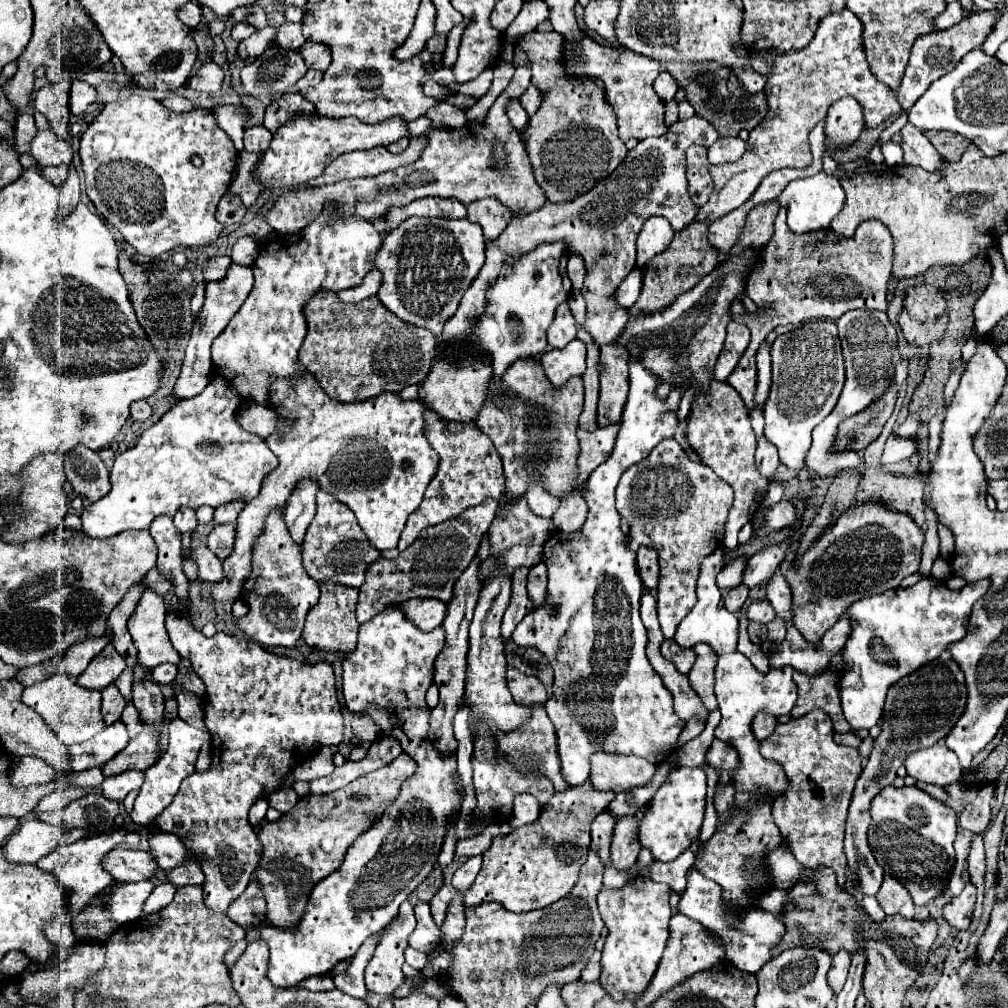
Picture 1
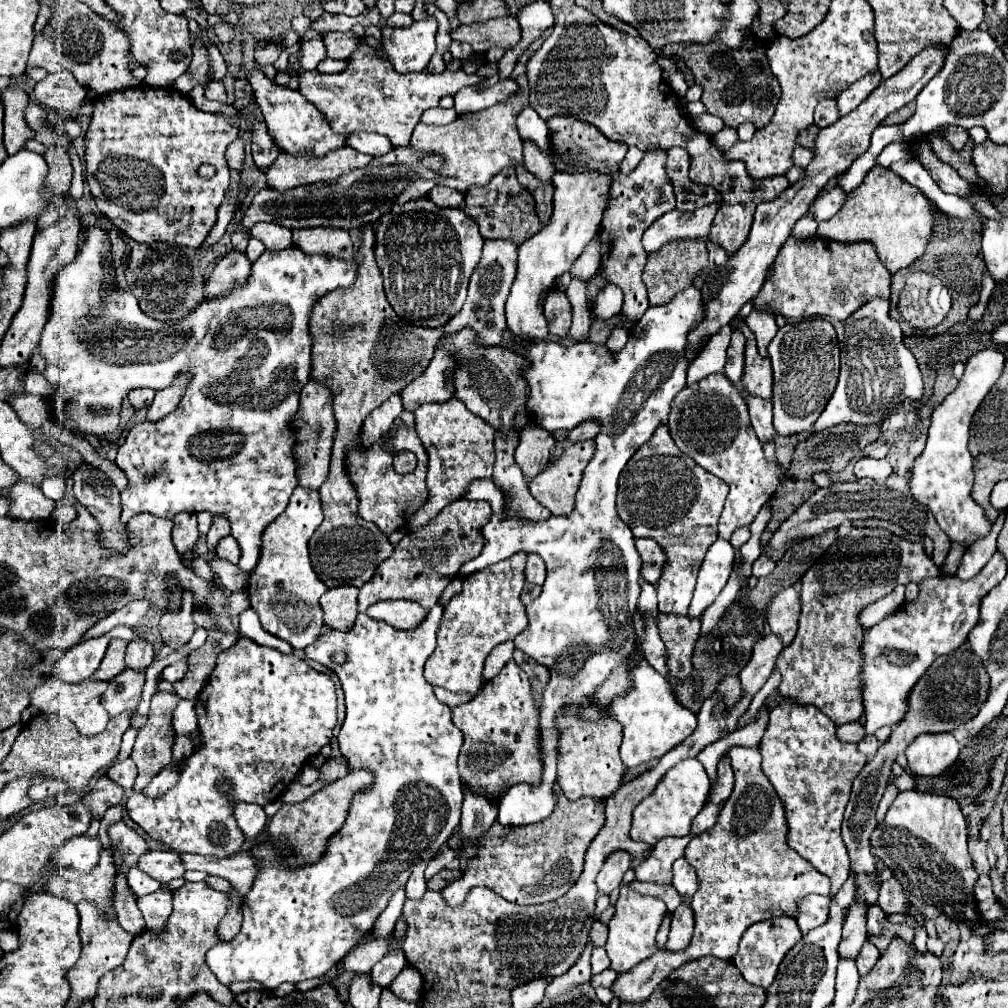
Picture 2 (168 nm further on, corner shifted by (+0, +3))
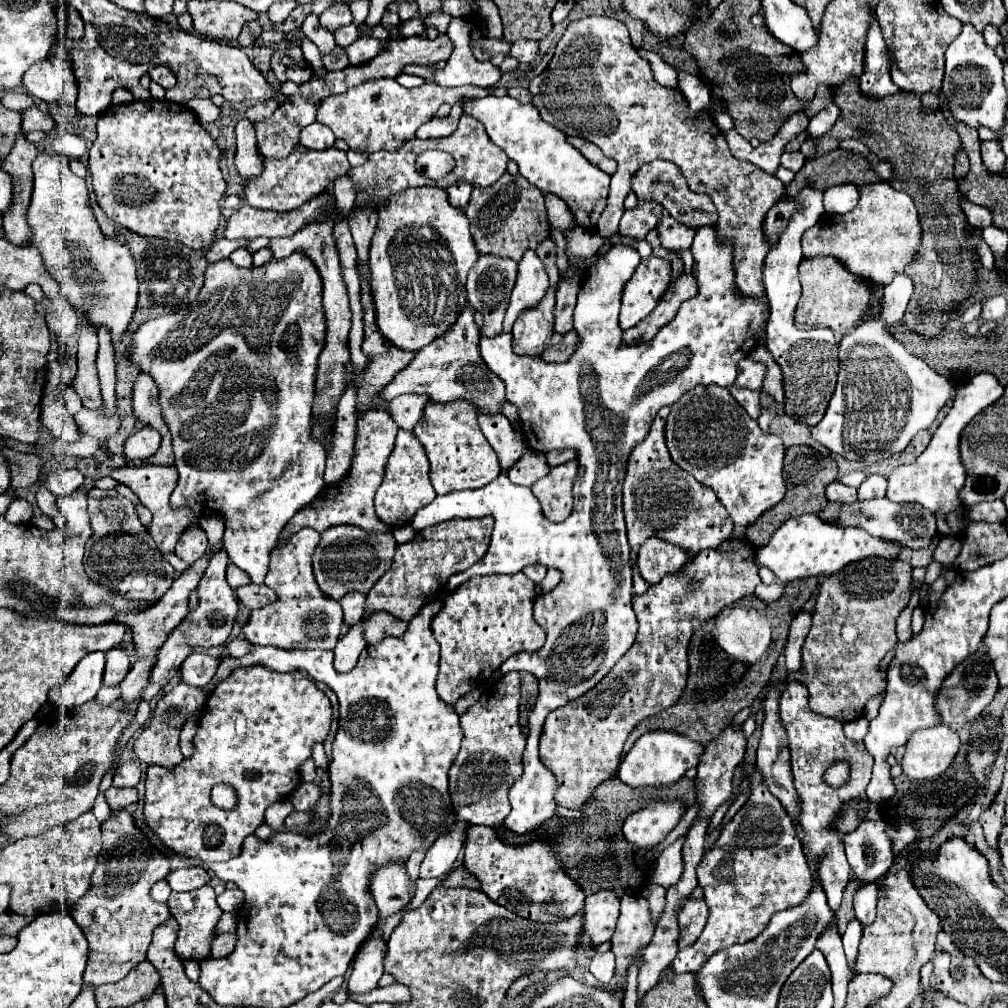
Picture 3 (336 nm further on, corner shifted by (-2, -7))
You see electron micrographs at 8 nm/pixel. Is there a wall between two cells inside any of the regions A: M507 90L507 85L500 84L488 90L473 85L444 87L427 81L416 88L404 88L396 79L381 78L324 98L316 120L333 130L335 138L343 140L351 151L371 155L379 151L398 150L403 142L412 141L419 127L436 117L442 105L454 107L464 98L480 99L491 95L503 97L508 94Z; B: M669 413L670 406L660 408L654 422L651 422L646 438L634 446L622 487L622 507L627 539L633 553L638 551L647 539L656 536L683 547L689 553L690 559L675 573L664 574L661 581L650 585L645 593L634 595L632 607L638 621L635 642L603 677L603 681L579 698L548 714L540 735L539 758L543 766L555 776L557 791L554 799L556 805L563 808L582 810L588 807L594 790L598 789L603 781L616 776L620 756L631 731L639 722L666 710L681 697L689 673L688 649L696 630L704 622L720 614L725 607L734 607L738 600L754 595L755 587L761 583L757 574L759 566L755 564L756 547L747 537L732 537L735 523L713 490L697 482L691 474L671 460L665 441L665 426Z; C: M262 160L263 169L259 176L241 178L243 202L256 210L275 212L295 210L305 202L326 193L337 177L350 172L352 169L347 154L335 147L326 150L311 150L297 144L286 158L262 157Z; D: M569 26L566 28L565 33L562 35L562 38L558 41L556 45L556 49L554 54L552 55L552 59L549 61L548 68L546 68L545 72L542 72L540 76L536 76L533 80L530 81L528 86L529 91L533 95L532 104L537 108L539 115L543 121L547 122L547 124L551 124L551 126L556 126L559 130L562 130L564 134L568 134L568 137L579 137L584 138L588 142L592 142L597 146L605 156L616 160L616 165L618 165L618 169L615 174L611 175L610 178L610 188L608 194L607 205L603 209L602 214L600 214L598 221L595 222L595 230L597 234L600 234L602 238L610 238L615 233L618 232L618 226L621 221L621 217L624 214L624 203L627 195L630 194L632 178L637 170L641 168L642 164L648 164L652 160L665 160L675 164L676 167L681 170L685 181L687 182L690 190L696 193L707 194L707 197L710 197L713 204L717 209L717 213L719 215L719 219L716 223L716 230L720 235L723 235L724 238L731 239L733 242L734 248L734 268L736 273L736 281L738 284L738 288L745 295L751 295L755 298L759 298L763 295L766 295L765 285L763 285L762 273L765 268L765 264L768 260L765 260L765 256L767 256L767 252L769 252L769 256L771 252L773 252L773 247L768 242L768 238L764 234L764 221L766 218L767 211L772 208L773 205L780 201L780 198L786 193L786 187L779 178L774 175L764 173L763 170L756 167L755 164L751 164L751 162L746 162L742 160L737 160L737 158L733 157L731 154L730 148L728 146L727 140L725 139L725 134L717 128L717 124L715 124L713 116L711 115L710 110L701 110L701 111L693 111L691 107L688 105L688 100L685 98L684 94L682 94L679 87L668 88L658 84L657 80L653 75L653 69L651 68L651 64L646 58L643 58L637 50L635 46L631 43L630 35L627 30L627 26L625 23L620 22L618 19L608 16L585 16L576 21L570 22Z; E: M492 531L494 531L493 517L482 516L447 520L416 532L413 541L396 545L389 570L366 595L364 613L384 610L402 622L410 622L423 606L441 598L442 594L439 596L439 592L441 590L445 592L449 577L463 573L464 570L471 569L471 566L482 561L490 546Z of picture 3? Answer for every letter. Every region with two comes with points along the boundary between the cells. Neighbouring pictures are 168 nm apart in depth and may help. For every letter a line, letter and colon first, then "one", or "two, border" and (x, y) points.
A: one
B: two, border (731, 537), (729, 536), (716, 546), (702, 549), (690, 557)
C: one
D: one
E: one

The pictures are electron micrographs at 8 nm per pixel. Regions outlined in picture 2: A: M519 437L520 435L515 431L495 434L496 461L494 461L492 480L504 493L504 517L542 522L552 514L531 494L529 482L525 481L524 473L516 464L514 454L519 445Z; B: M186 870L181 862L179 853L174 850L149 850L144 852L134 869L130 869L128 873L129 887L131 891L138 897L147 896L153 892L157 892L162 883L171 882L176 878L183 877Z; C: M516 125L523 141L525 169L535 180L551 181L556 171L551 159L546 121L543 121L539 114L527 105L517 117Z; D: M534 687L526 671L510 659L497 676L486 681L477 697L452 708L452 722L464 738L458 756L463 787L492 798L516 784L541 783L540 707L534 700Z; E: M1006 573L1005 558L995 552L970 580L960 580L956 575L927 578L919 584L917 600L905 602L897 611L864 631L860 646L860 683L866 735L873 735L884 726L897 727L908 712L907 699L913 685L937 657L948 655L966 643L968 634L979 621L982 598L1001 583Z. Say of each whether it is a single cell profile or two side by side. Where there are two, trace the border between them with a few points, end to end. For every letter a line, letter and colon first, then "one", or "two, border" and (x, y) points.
A: one
B: two, border (135, 868), (149, 876), (162, 882)
C: two, border (522, 139), (531, 139), (550, 156)
D: one
E: one

